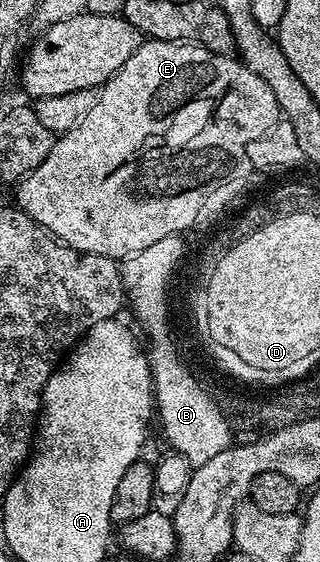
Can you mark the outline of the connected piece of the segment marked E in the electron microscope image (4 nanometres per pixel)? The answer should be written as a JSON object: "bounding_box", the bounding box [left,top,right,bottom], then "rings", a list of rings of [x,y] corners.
{"bounding_box":[17,38,276,261],"rings":[[[147,38],[136,49],[136,53],[132,53],[132,57],[124,61],[121,69],[108,82],[102,84],[92,109],[88,109],[84,118],[71,131],[61,132],[55,138],[48,157],[44,157],[38,168],[17,184],[17,206],[29,219],[49,231],[59,243],[84,253],[125,261],[131,255],[148,249],[148,245],[156,245],[156,241],[161,241],[163,237],[181,236],[182,231],[189,232],[199,212],[213,212],[215,208],[219,208],[226,191],[234,187],[236,181],[244,175],[246,159],[243,152],[246,143],[274,121],[276,103],[276,93],[272,93],[272,89],[268,89],[268,85],[264,85],[264,81],[256,77],[256,73],[252,73],[252,69],[248,69],[246,64],[237,58],[217,55],[193,41]]]}

